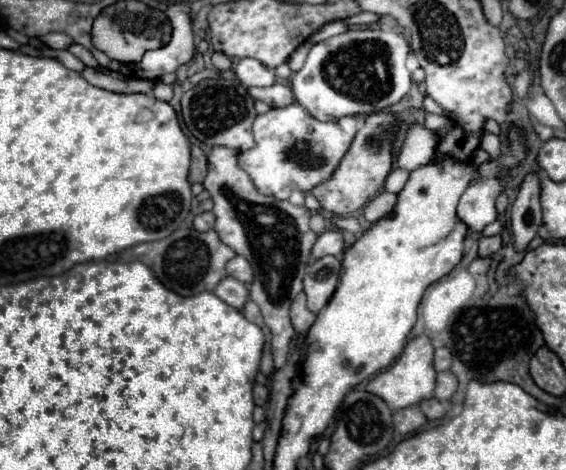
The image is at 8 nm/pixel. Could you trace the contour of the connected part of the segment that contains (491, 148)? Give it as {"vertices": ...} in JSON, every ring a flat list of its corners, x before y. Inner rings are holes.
{"vertices":[[483,132,481,136,481,148,485,152,489,152,491,156,497,156,499,154,499,136,497,134,491,134,491,132]]}

